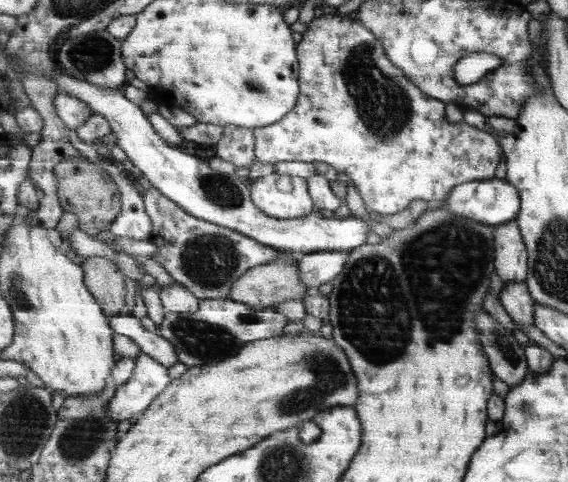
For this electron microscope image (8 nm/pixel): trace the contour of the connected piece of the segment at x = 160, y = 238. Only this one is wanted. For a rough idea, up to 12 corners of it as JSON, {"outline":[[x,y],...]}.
{"outline":[[155,187],[144,192],[151,241],[177,284],[229,298],[255,267],[283,257],[197,219]]}

